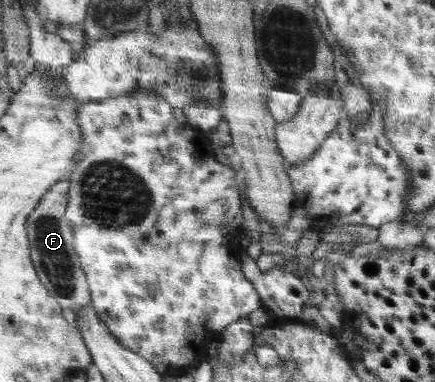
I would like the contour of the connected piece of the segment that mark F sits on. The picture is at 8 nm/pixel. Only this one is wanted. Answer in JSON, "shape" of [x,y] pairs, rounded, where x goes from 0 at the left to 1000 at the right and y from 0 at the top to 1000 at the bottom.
{"shape":[[[143,463],[97,516],[87,545],[64,579],[74,673],[97,738],[115,770],[131,783],[154,817],[170,825],[214,798],[214,770],[205,751],[202,720],[189,694],[189,678],[172,654],[172,607],[154,563],[161,534],[156,505],[163,500],[163,463]]]}

